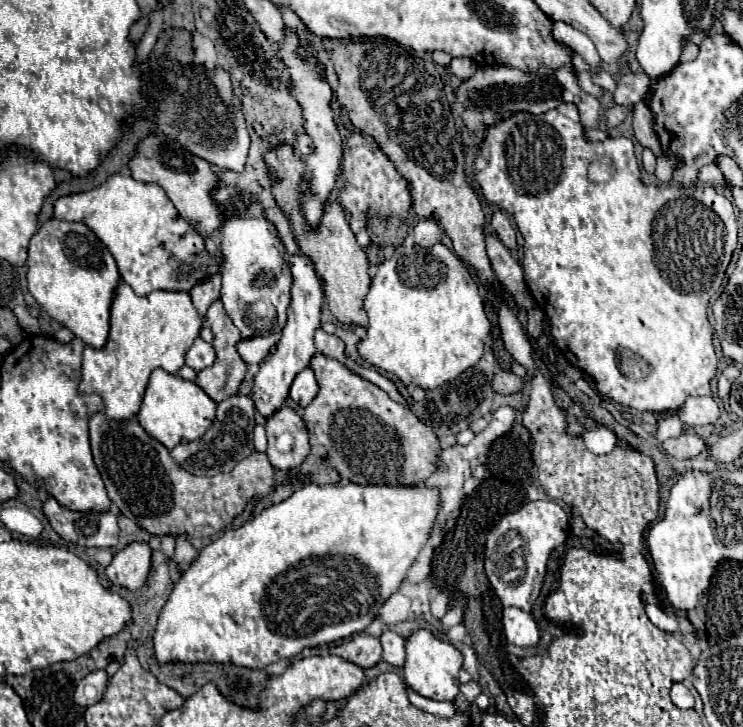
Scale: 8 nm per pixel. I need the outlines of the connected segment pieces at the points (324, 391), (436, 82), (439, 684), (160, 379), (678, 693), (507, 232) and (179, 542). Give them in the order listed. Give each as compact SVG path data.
M314 355L312 369L316 373L320 393L302 409L302 419L310 433L310 445L322 445L326 449L328 467L336 469L342 479L356 483L356 485L402 485L402 487L416 487L422 485L432 471L438 469L440 457L440 439L436 433L424 425L406 405L400 405L388 397L380 387L368 383L360 375L352 373L348 367L338 363L336 359Z
M368 37L368 39L350 39L340 43L332 51L332 63L338 75L338 103L348 109L348 117L354 127L362 133L376 139L380 149L390 157L400 175L410 181L410 191L414 199L414 211L418 215L432 215L440 227L448 233L454 243L454 253L472 265L480 281L488 287L494 285L494 271L490 267L486 245L484 245L484 213L476 193L470 189L464 173L464 153L462 145L456 141L454 117L444 93L444 83L432 61L420 59L414 51L390 41L386 37Z
M418 629L406 641L406 663L404 663L404 681L406 685L422 697L434 701L454 701L458 695L458 673L462 669L462 653L446 643L436 639L430 631Z
M164 369L152 371L138 413L138 421L148 431L150 437L160 441L168 449L174 449L178 443L202 439L208 427L212 427L214 417L216 417L216 403L194 381L170 375Z
M674 683L672 689L670 689L670 697L672 697L672 703L680 709L694 707L694 697L692 697L690 689L684 683Z
M500 211L494 213L494 217L492 217L492 227L494 227L496 235L500 237L500 241L502 241L510 251L516 251L516 249L518 249L516 231L514 231L514 227L510 225L510 221L508 221L508 217L506 217L504 213L500 213Z
M178 537L178 539L176 539L176 551L174 551L172 561L174 561L178 567L186 569L186 567L194 561L196 555L198 555L196 549L186 541L186 537Z

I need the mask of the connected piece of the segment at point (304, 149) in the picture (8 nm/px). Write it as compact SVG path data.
M306 133L296 135L296 149L302 157L308 157L312 153L312 139Z

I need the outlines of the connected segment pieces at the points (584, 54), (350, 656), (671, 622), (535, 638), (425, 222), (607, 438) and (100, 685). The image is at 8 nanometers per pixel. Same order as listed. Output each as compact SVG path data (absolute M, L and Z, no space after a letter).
M556 21L554 23L554 37L556 41L560 43L566 43L570 45L590 67L594 73L598 73L602 67L600 67L600 57L598 57L598 51L594 47L594 43L588 39L588 35L584 35L582 31L570 27L568 23L562 23L562 21Z
M356 635L356 637L336 645L332 649L332 653L362 667L362 669L370 669L382 659L380 641L370 637L370 635Z
M647 604L645 613L654 625L666 632L674 632L673 629L678 627L677 616L675 614L668 615L660 605Z
M506 607L502 617L506 639L518 647L538 647L540 629L530 613L524 613L518 607Z
M420 219L414 227L414 239L420 247L432 247L442 239L442 229L432 219Z
M602 425L596 429L584 429L578 437L592 453L597 455L610 453L614 445L626 445L626 442L618 439L612 431Z
M98 669L98 671L92 671L88 673L76 687L74 691L74 701L80 705L80 707L90 707L94 703L98 703L106 691L106 685L108 685L108 675L104 669Z

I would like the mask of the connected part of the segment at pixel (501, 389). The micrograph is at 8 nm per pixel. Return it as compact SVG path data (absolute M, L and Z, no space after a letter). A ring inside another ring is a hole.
M498 371L492 381L492 389L496 393L516 393L524 387L524 379L514 375L512 371Z

